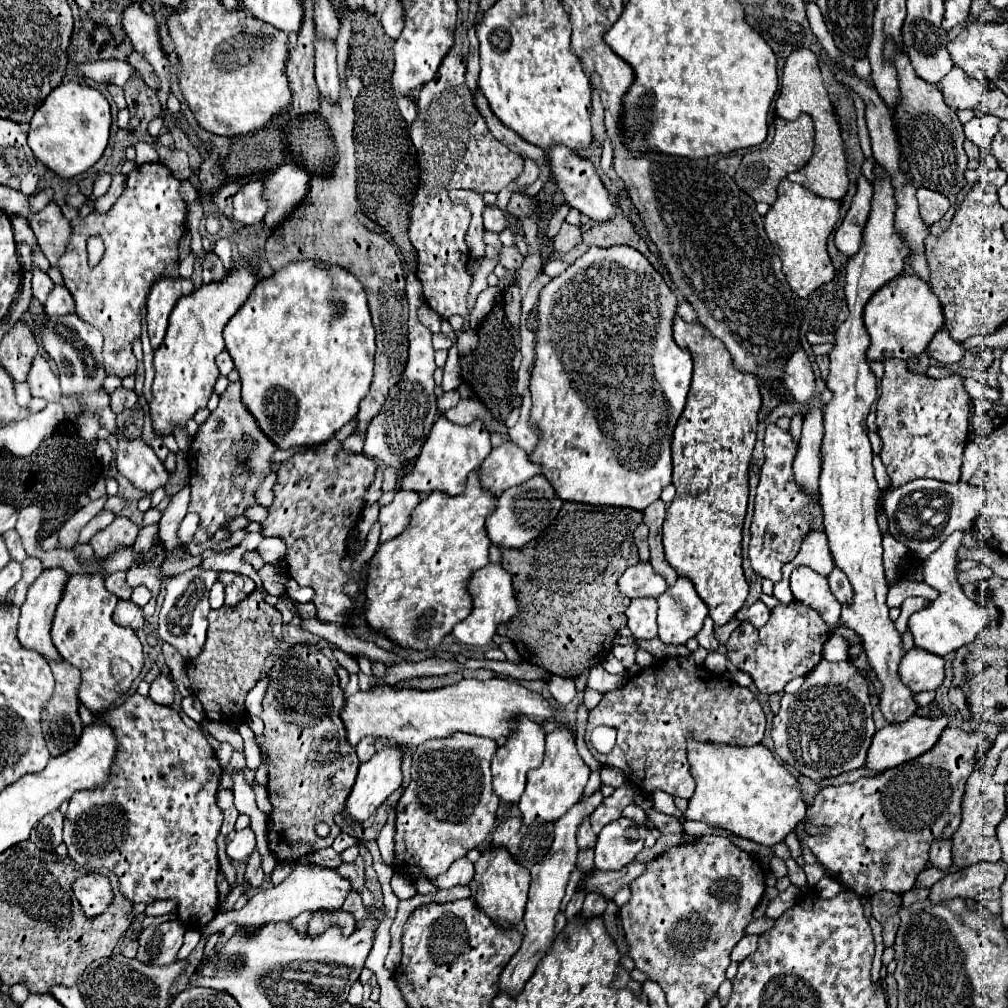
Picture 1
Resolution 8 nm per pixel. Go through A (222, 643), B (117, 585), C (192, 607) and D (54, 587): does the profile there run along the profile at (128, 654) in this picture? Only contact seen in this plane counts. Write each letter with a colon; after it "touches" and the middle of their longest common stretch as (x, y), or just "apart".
A: apart
B: touches (109, 590)
C: apart
D: touches (53, 618)

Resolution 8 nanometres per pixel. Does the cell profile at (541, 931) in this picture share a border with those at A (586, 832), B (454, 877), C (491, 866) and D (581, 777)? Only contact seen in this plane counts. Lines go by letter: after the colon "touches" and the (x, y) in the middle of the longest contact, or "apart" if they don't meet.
A: touches (577, 832)
B: apart
C: touches (527, 895)
D: touches (569, 808)

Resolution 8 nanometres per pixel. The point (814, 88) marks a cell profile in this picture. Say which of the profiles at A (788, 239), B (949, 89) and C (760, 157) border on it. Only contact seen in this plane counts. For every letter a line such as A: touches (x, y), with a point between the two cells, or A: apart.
A: touches (810, 191)
B: apart
C: touches (813, 138)

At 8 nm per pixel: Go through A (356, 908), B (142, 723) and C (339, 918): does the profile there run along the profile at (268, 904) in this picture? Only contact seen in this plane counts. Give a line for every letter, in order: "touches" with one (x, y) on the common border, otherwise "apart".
A: touches (346, 899)
B: touches (212, 919)
C: touches (326, 911)

